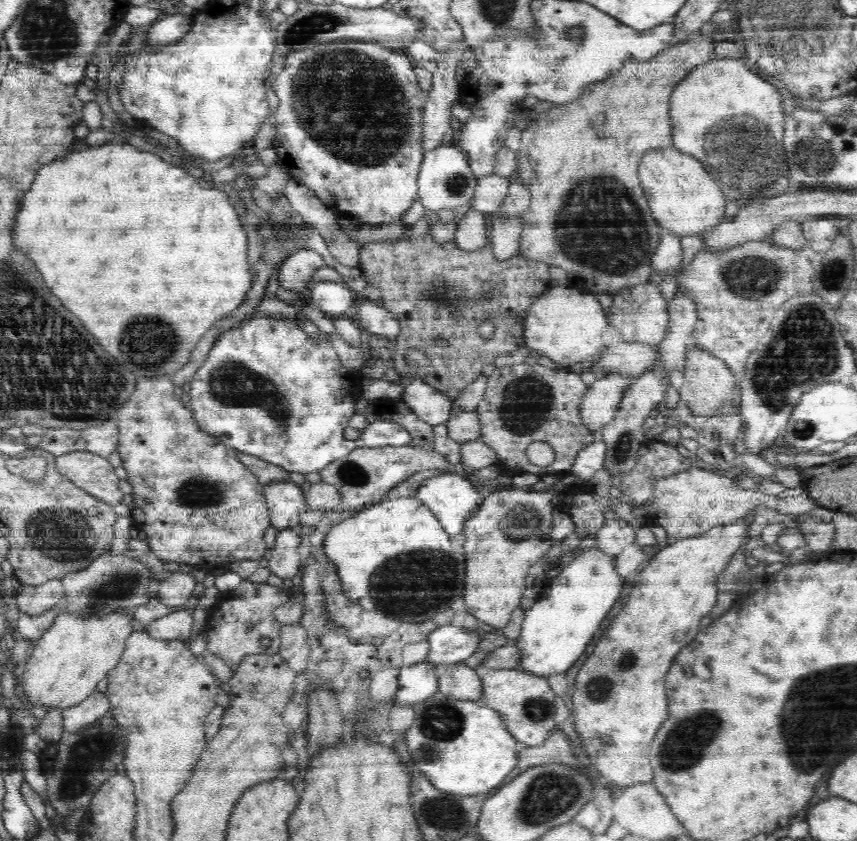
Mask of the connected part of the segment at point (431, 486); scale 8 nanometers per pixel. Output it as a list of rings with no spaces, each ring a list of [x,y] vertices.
[[[458,469],[424,480],[414,497],[434,511],[440,526],[452,536],[464,530],[466,518],[477,510],[480,498],[470,482],[458,476]]]

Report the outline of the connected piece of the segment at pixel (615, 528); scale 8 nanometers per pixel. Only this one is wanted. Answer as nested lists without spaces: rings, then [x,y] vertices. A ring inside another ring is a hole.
[[[620,518],[618,521],[604,521],[603,526],[596,534],[596,542],[600,549],[606,551],[608,555],[617,557],[628,544],[636,541],[636,531],[632,525]]]

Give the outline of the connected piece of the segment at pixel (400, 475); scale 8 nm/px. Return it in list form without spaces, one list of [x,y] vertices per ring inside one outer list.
[[[400,397],[395,399],[384,398],[369,403],[364,412],[352,416],[352,421],[349,424],[354,428],[360,428],[380,420],[396,422],[406,427],[411,434],[411,438],[414,438],[414,444],[402,448],[396,446],[382,449],[354,449],[350,454],[331,462],[330,465],[326,465],[318,472],[322,482],[327,482],[339,490],[341,503],[338,508],[341,510],[355,513],[364,510],[364,507],[372,503],[386,500],[388,492],[397,483],[406,480],[408,476],[412,476],[415,472],[451,468],[446,455],[442,455],[435,450],[433,426],[414,414],[411,407],[402,402]]]

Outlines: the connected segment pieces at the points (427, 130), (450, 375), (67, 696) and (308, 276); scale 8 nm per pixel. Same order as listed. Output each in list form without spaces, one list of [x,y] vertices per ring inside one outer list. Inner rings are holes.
[[[460,40],[448,46],[448,50],[438,52],[438,68],[432,73],[433,83],[427,92],[427,106],[424,109],[424,153],[439,148],[450,128],[452,120],[450,107],[458,100],[462,87],[455,79],[456,66],[468,47],[464,40]]]
[[[429,233],[393,243],[368,242],[360,248],[360,262],[367,284],[380,290],[383,307],[398,319],[401,328],[394,338],[396,350],[391,362],[393,376],[424,379],[453,402],[457,395],[481,375],[483,366],[494,364],[497,356],[517,352],[518,348],[524,346],[523,318],[526,311],[536,298],[552,287],[549,266],[540,261],[517,253],[510,260],[500,262],[494,258],[490,241],[484,248],[472,252],[462,250],[454,239],[438,243],[434,235]],[[484,320],[495,324],[496,330],[492,337],[484,338],[478,331]],[[440,339],[446,341],[444,348],[438,345],[441,344]],[[410,349],[426,353],[430,366],[410,368],[405,361],[405,352]]]
[[[74,613],[58,616],[54,625],[37,641],[32,654],[26,660],[22,689],[28,702],[32,706],[46,706],[48,710],[52,708],[64,710],[65,707],[73,706],[88,698],[97,690],[98,683],[116,668],[128,636],[135,630],[136,628],[132,628],[130,614],[110,614],[105,618],[90,616],[88,619],[82,619],[80,615]]]
[[[298,248],[290,253],[283,263],[279,266],[280,277],[278,282],[280,286],[293,290],[303,299],[307,299],[312,277],[319,269],[326,266],[322,256],[311,249]]]

